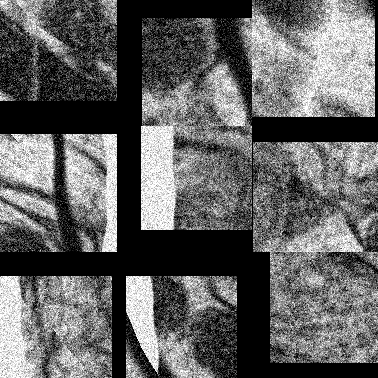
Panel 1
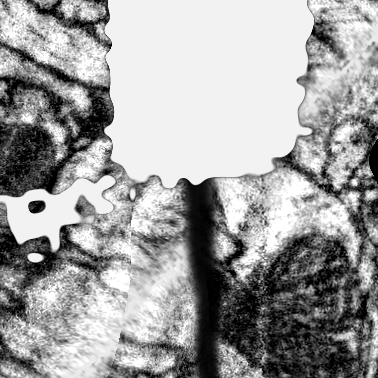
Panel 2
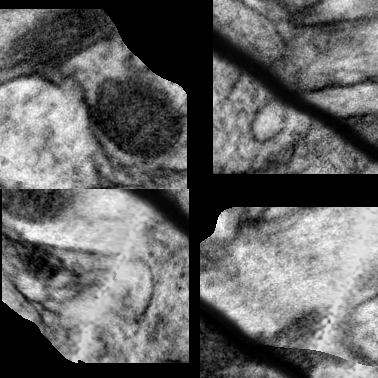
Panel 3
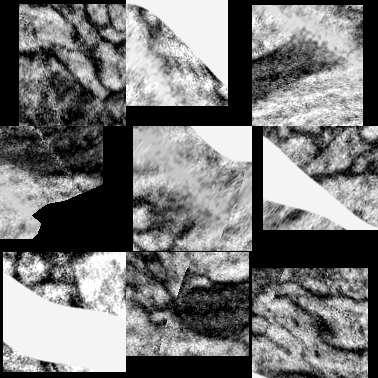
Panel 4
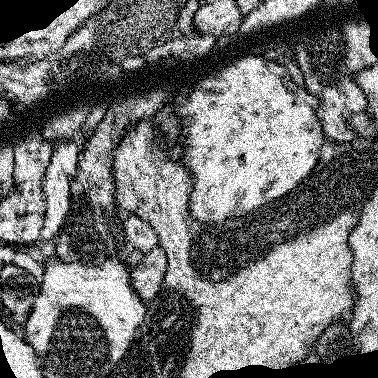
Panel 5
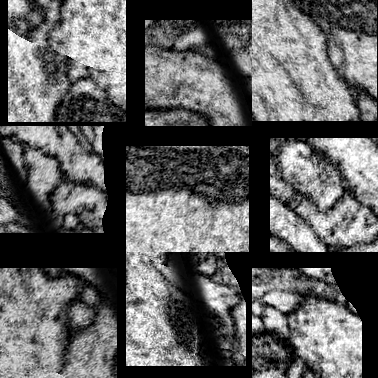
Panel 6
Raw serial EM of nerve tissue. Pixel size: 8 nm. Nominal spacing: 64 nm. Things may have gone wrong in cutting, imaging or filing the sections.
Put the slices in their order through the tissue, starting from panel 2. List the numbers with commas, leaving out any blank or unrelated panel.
2, 3, 1, 5, 4, 6

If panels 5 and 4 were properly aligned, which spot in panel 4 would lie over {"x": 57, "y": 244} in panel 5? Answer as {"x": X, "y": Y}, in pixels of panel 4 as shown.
{"x": 95, "y": 107}

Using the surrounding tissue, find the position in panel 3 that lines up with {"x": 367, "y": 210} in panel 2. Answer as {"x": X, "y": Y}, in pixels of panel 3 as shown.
{"x": 51, "y": 263}

